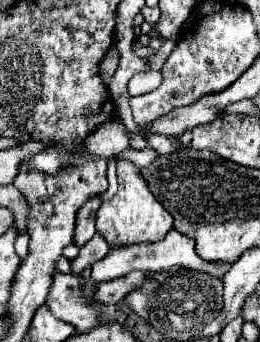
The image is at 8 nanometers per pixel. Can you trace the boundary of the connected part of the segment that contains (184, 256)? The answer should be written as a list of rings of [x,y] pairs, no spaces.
[[[172,229],[158,243],[140,243],[140,245],[130,245],[130,247],[124,247],[124,249],[110,249],[104,259],[100,259],[100,261],[96,261],[92,265],[92,279],[100,283],[100,281],[124,277],[124,275],[128,275],[130,271],[136,271],[136,269],[154,273],[154,271],[168,269],[172,265],[182,265],[182,267],[188,267],[188,269],[204,271],[204,273],[210,273],[210,275],[218,277],[218,279],[222,279],[226,275],[226,271],[230,269],[230,263],[210,263],[210,261],[198,257],[196,251],[194,251],[194,239],[190,239],[190,237],[182,235],[182,233],[178,233],[176,229]]]

